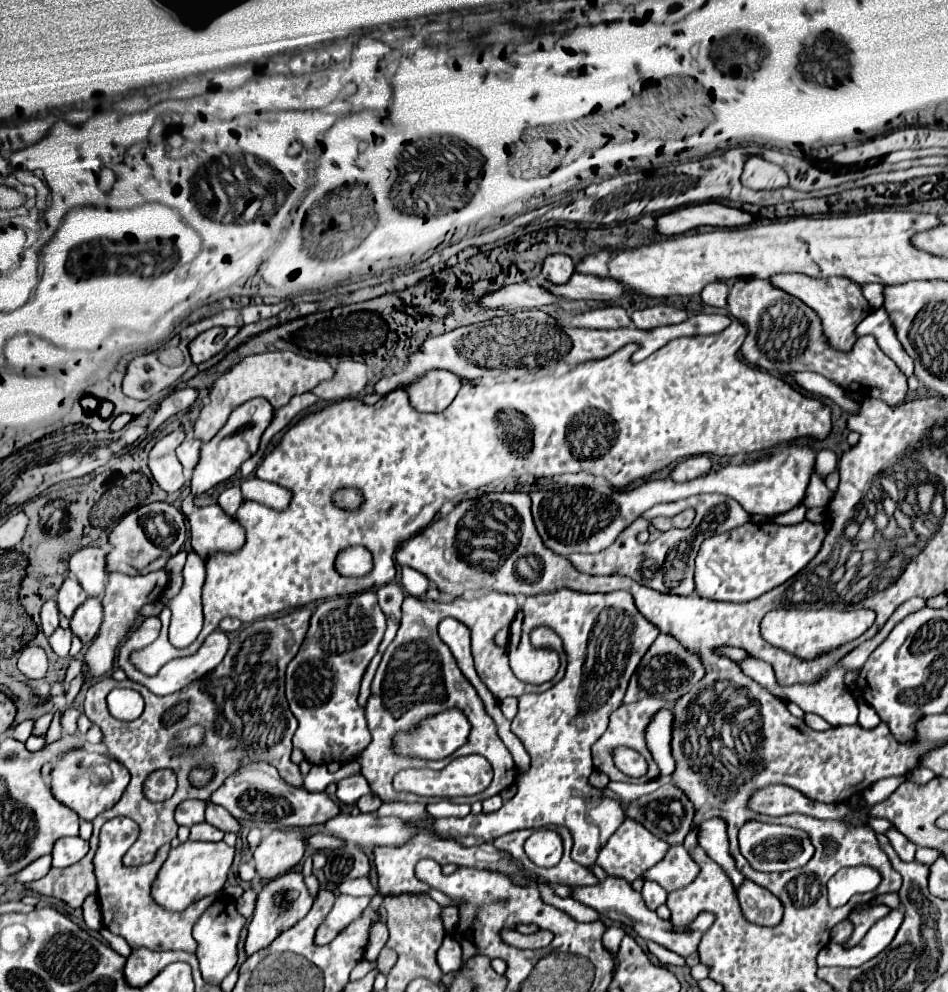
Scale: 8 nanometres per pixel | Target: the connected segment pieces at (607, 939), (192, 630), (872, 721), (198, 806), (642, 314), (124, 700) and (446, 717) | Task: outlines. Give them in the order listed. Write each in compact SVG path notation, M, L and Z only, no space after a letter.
M618 925L618 927L610 927L606 933L604 933L604 945L610 949L610 952L616 957L618 952L618 945L622 941L622 937L626 935L624 927Z
M188 553L186 567L182 571L184 585L176 597L168 601L172 611L170 643L174 647L188 647L202 629L202 585L206 581L206 567L196 553Z
M860 703L860 715L858 715L858 725L864 729L874 729L880 723L878 713L868 703Z
M184 801L180 809L176 809L176 823L192 827L196 823L204 821L206 803L204 801Z
M656 305L648 309L638 309L630 317L638 329L654 329L660 325L682 323L686 319L686 311L670 307L670 305Z
M112 689L108 695L110 713L120 721L134 721L142 715L144 699L132 689Z
M448 709L448 713L424 721L416 733L400 733L400 737L396 737L396 751L412 753L412 757L444 759L468 741L468 729L470 725L464 713Z

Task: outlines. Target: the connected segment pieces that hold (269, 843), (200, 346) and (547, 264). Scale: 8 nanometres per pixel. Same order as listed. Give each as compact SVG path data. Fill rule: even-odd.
M276 829L268 833L254 851L258 875L270 881L272 877L280 877L280 873L288 873L302 859L306 843L306 835L298 829Z
M212 327L212 329L204 331L204 335L200 333L200 335L190 343L192 363L194 363L194 365L200 365L200 363L208 361L210 357L218 355L236 333L238 333L236 327Z
M550 255L544 261L542 277L554 285L564 285L574 273L574 261L568 255Z

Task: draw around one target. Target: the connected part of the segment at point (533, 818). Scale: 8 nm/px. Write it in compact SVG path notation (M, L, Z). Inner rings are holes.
M558 589L526 597L510 625L511 641L509 637L508 643L510 667L524 683L546 683L560 667L559 655L554 649L534 647L530 643L532 625L552 625L562 637L568 655L566 675L560 683L544 693L524 694L518 699L520 705L512 721L512 733L524 743L532 757L532 765L520 777L518 793L506 801L500 811L432 819L430 831L442 839L472 847L488 841L492 843L496 837L516 829L562 825L568 827L574 837L574 861L590 867L596 861L594 855L598 857L600 849L626 817L614 799L588 783L594 771L590 745L606 731L612 709L622 705L632 673L660 631L644 619L628 591L578 593L572 589Z

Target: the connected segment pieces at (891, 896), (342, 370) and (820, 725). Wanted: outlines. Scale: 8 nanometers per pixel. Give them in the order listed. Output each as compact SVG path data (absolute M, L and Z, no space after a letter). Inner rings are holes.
M893 892L893 893L879 895L871 903L884 904L891 909L896 909L900 905L900 899L899 899L898 892Z
M342 361L336 367L336 377L326 381L324 385L316 385L314 393L318 393L324 401L340 401L358 395L364 391L368 383L368 367L356 361Z
M806 713L804 723L806 723L810 729L814 729L814 731L826 731L826 729L830 729L830 725L824 723L822 717L816 717L814 713Z

